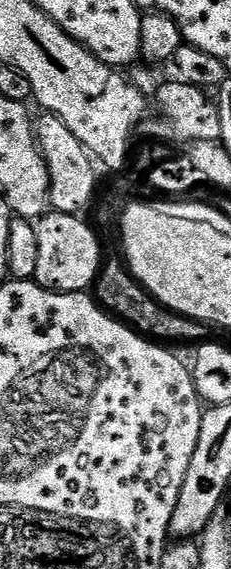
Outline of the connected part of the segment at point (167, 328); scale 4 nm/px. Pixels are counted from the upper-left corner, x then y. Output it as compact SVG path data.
M122 258L102 260L99 269L99 278L93 284L93 295L100 307L110 313L120 323L126 323L128 327L139 332L144 337L150 337L155 341L167 341L163 339L188 339L189 342L199 345L208 338L208 324L199 322L198 319L188 319L185 315L178 315L176 311L170 311L163 306L134 275L130 267Z

